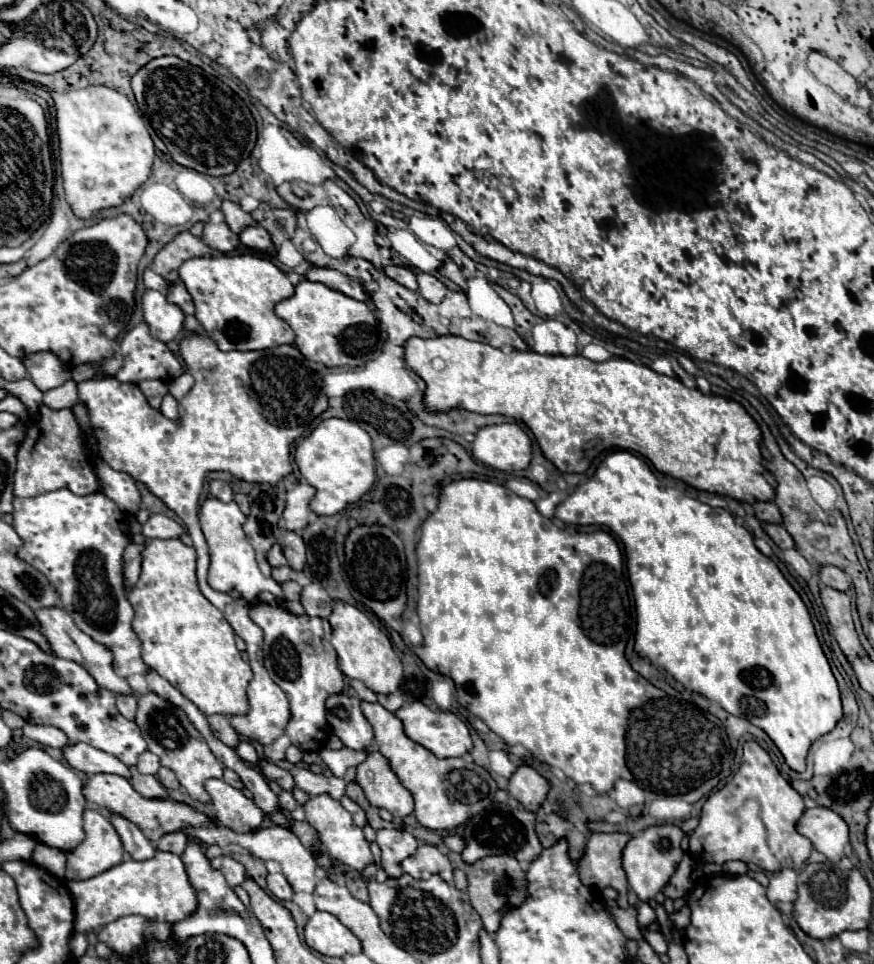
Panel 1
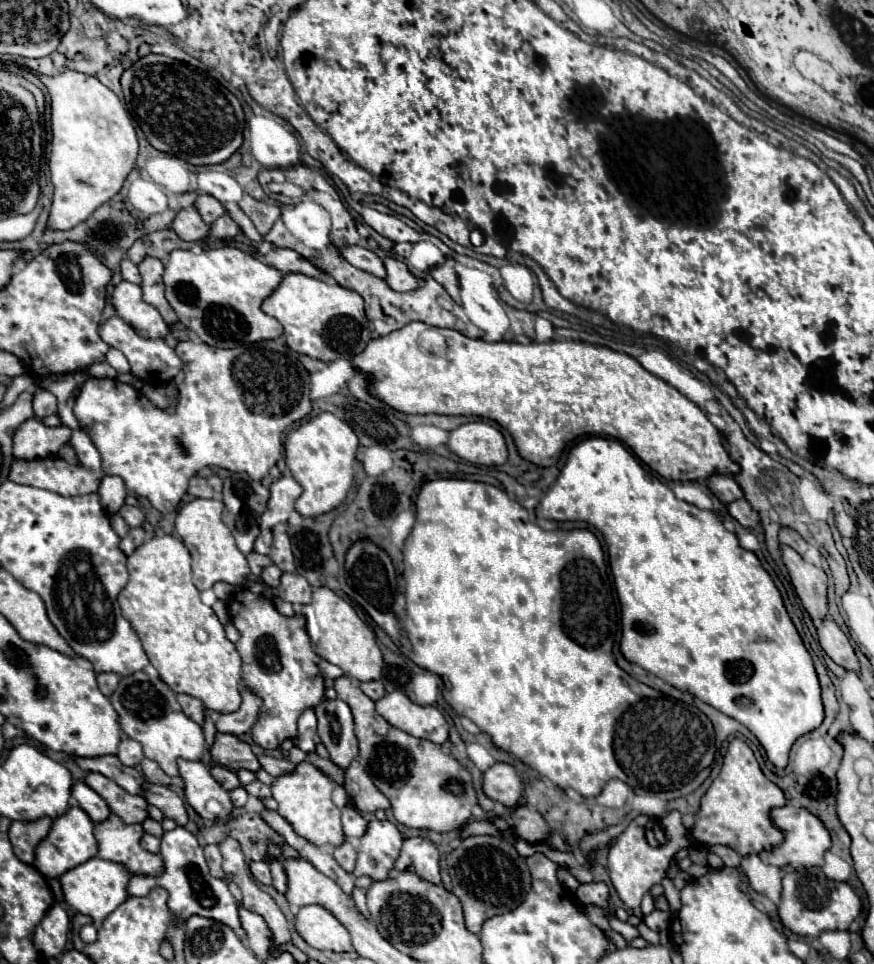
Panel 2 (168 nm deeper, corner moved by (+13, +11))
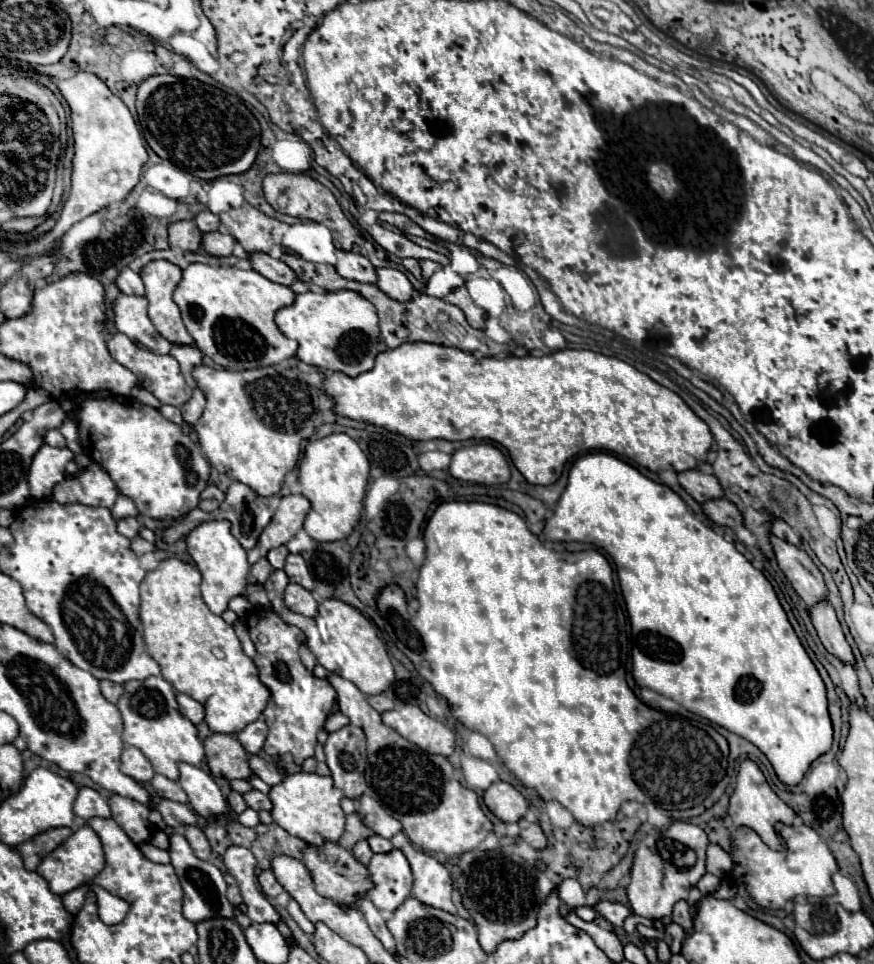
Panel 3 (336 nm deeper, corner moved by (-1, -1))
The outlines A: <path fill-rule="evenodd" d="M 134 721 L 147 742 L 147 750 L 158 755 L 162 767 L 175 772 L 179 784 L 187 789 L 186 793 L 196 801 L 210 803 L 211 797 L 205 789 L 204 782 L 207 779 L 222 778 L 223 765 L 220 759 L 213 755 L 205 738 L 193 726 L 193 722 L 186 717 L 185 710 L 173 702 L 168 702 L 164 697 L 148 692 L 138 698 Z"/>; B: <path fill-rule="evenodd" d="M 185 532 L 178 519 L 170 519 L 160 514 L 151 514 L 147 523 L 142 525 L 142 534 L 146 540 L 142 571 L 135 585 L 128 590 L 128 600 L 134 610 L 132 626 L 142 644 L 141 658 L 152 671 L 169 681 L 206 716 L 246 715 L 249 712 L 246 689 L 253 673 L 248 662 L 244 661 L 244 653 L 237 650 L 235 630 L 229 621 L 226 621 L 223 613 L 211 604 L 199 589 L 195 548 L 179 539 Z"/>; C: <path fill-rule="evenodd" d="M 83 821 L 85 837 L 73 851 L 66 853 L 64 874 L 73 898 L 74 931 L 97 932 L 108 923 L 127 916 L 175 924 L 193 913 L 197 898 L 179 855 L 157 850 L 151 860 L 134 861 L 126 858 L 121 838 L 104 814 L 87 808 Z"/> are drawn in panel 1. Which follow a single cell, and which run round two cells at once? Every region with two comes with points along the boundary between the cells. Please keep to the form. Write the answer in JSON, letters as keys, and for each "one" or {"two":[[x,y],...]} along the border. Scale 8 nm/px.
{"A":"one","B":{"two":[[178,538],[162,538],[146,540]]},"C":{"two":[[126,858],[88,878],[78,880],[67,879],[65,881]]}}

